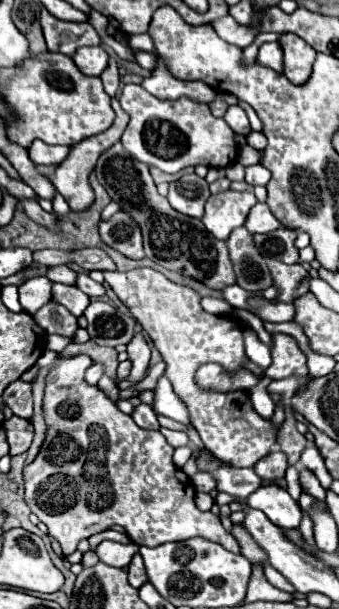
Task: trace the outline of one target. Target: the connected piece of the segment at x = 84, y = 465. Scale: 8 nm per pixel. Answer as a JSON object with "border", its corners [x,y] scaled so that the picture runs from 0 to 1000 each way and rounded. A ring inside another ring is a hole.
{"border":[[[130,576],[106,599],[153,599],[159,606],[136,622],[130,645],[130,685],[142,695],[142,714],[106,757],[71,770],[77,826],[88,839],[142,865],[147,878],[177,892],[189,915],[212,911],[242,885],[301,875],[330,862],[360,862],[372,878],[401,895],[466,898],[496,888],[602,882],[649,892],[673,905],[702,908],[702,892],[655,865],[643,846],[631,846],[625,839],[590,839],[578,833],[572,793],[560,790],[560,783],[549,783],[537,770],[507,760],[513,737],[496,731],[484,714],[472,708],[413,704],[395,688],[383,681],[366,681],[289,632],[254,629],[248,609],[271,599],[265,586],[230,583],[206,589],[177,589],[153,576]]]}

